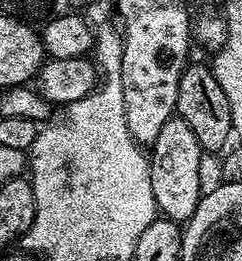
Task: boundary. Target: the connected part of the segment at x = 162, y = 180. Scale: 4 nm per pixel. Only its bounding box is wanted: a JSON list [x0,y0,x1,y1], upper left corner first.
[149,115,204,223]

